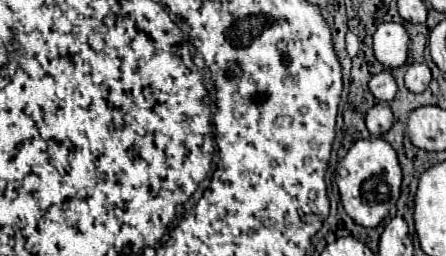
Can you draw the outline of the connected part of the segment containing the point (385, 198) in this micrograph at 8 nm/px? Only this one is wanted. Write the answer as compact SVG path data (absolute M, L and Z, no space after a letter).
M361 139L353 143L349 153L339 161L335 169L335 183L339 187L345 213L363 227L377 227L399 199L401 167L397 153L383 139Z

